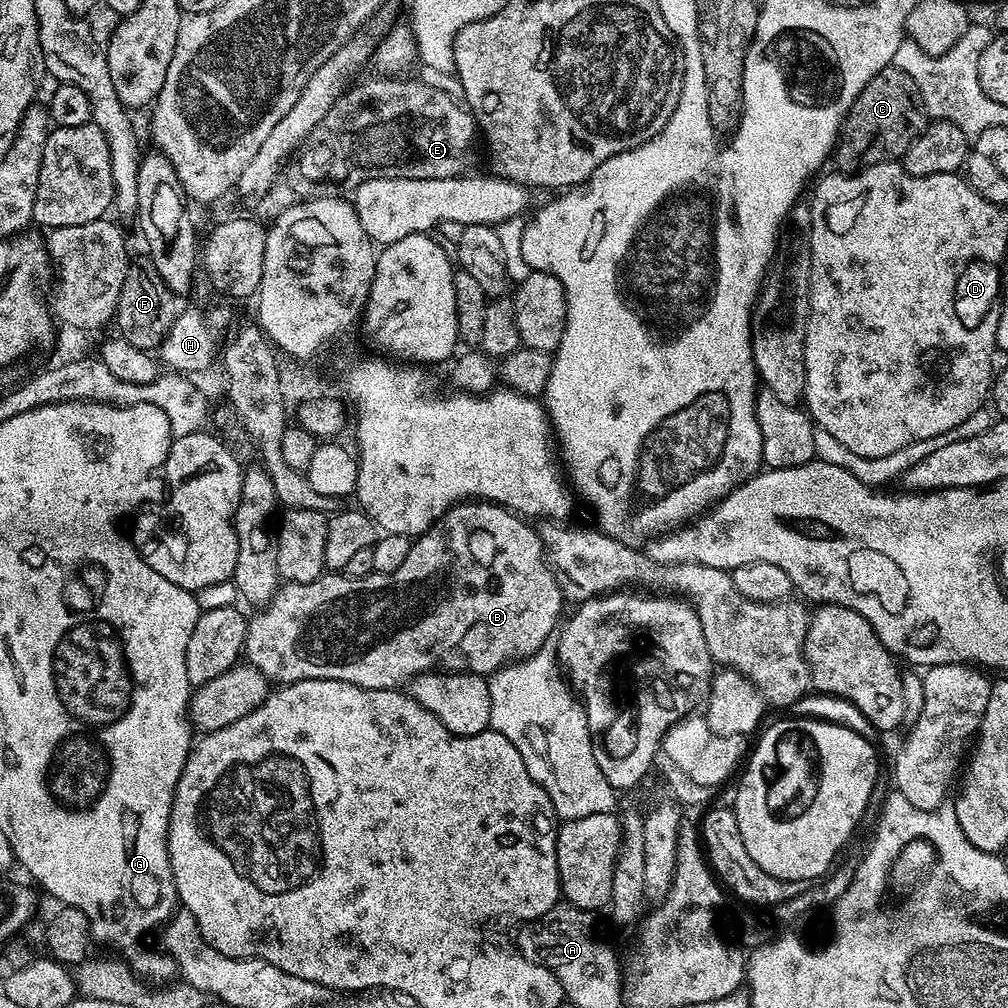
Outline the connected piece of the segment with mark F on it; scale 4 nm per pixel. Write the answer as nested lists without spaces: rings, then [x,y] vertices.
[[[148,260],[136,261],[128,267],[126,280],[122,284],[118,306],[114,317],[119,337],[144,351],[159,349],[180,313],[180,300],[165,284],[160,274]]]

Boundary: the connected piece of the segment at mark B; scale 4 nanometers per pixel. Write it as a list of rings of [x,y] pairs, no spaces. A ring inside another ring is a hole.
[[[461,502],[445,512],[444,517],[437,520],[427,532],[412,540],[412,552],[390,574],[375,573],[366,578],[350,578],[343,574],[325,574],[314,582],[305,584],[289,584],[277,588],[274,598],[269,604],[263,605],[260,612],[248,621],[246,638],[244,639],[243,655],[247,663],[254,665],[270,682],[281,685],[296,684],[300,680],[341,680],[357,684],[363,688],[394,688],[399,689],[403,682],[411,681],[413,676],[421,672],[443,670],[446,672],[473,672],[476,676],[485,678],[497,672],[505,664],[513,663],[525,656],[530,656],[543,647],[548,635],[557,627],[556,619],[560,611],[566,607],[564,592],[556,580],[556,574],[546,559],[544,543],[540,541],[539,531],[528,526],[529,521],[513,514],[503,504],[491,502]]]

